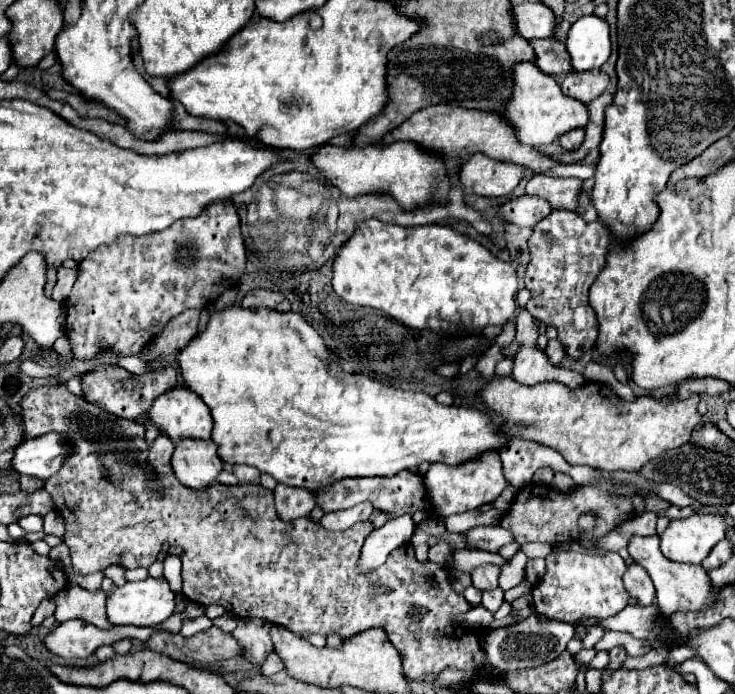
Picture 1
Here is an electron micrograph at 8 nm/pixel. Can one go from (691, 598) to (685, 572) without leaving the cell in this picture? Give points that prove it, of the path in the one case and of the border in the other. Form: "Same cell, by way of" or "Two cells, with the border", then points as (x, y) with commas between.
Same cell, by way of (687, 585)

